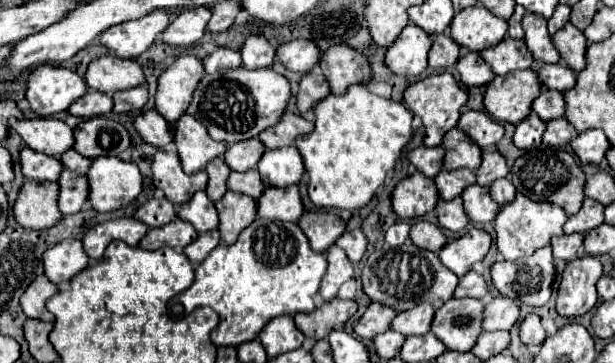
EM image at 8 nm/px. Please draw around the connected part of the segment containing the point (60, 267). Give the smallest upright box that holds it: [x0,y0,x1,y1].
[43,241,89,285]

